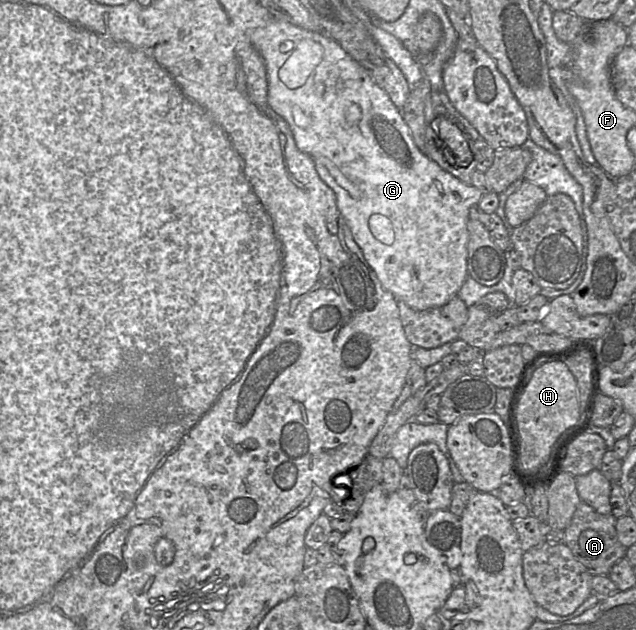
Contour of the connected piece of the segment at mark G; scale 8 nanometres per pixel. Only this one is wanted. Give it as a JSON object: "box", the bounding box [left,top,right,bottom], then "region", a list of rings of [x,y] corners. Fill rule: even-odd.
{"box":[250,17,483,311],"region":[[[271,17],[265,27],[251,31],[250,42],[266,67],[270,107],[288,124],[298,148],[312,158],[320,179],[332,190],[354,241],[382,286],[418,311],[448,303],[468,276],[469,210],[478,205],[483,193],[444,171],[418,149],[400,109],[386,91],[323,32],[308,31]],[[284,41],[295,43],[292,53],[279,50]]]}

